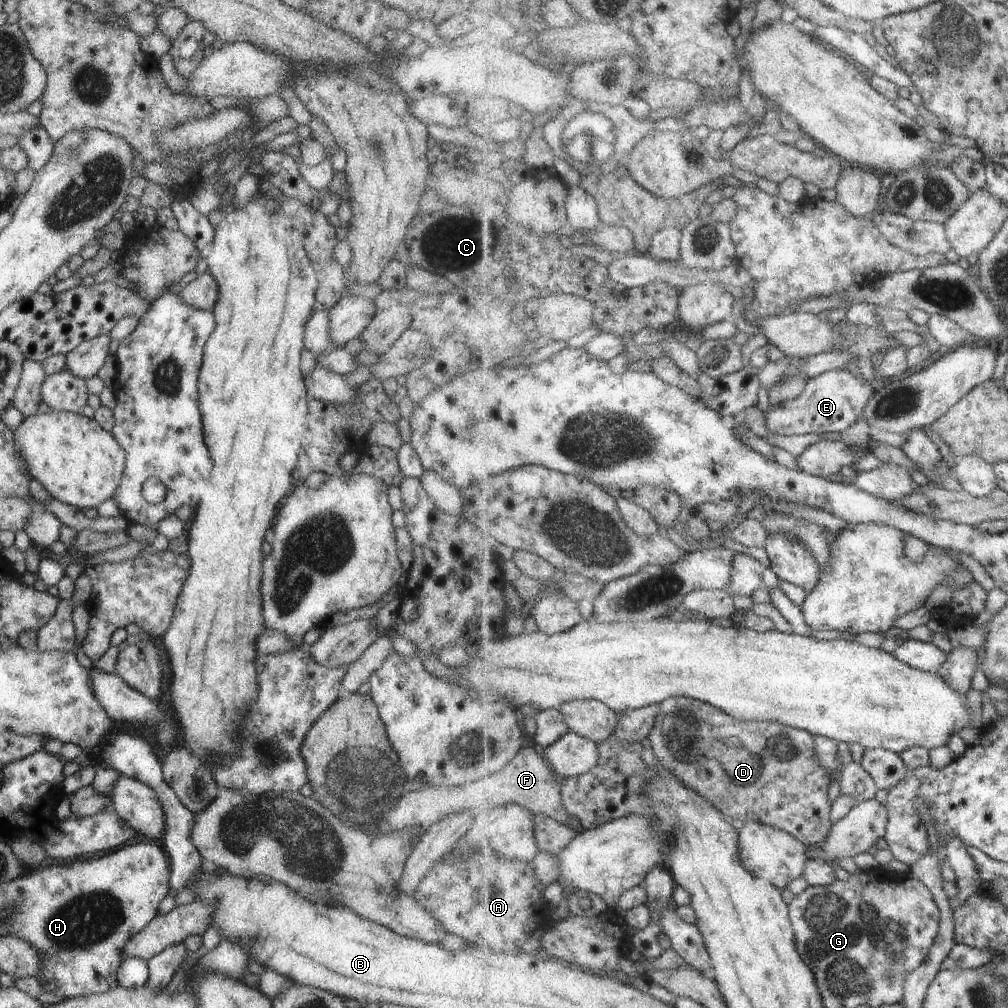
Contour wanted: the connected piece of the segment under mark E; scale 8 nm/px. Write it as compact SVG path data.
M831 370L811 378L806 383L803 394L790 403L769 406L766 414L768 430L773 435L805 436L805 434L828 435L837 434L851 429L859 418L864 416L869 400L875 392L871 383L859 374L851 374L849 370Z

